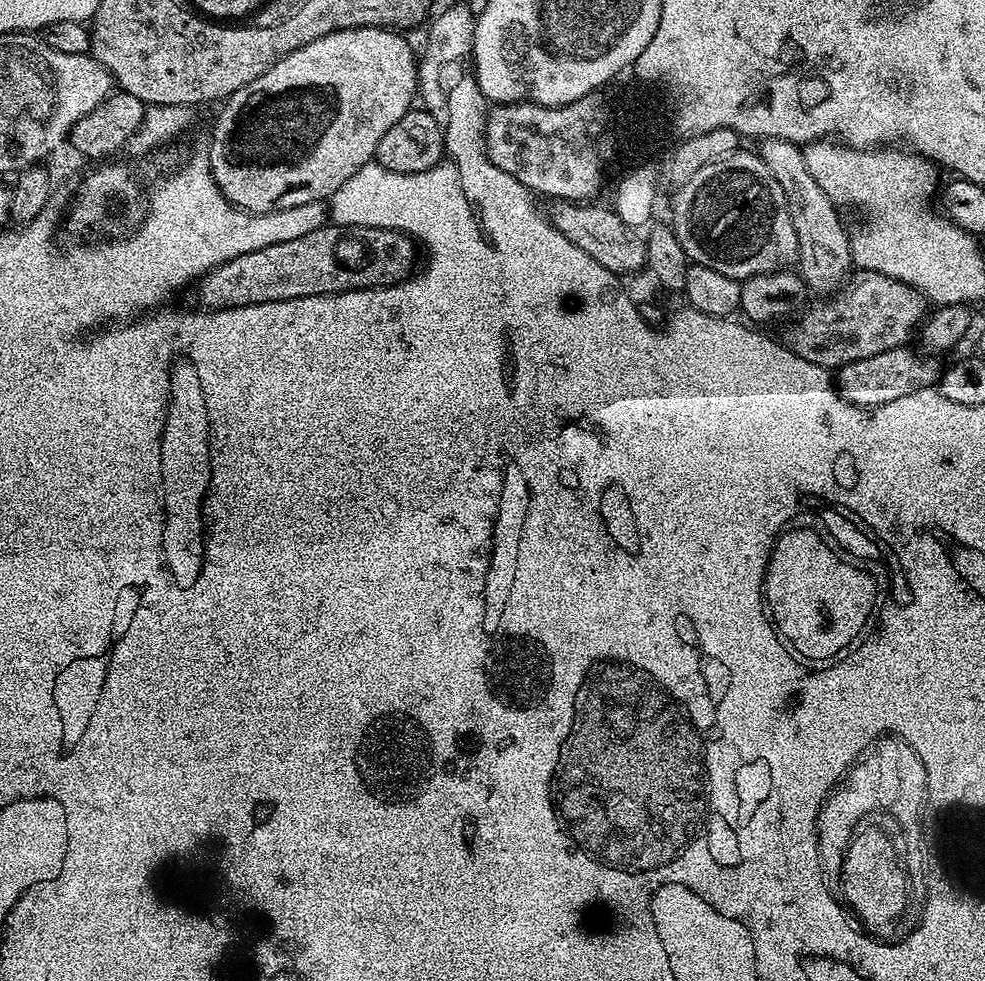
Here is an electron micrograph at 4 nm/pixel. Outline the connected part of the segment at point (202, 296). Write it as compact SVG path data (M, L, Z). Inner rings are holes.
M328 222L323 227L310 230L308 234L302 234L300 238L275 242L274 245L241 254L222 262L217 268L210 269L195 281L196 300L200 303L197 305L204 310L219 310L307 296L336 296L339 292L367 292L378 288L389 288L401 284L417 271L416 248L418 248L417 241L393 228L371 228Z

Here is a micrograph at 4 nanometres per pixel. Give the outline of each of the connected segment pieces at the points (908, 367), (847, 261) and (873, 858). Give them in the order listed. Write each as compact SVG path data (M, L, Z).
M905 346L874 354L874 358L850 362L838 372L840 395L860 408L876 408L879 404L894 402L894 398L906 398L906 394L914 394L914 390L939 385L942 375L941 357L935 351L921 351L915 352L912 346Z
M788 140L759 141L760 160L774 174L774 182L782 186L786 198L786 210L790 210L790 222L794 222L794 234L798 238L798 271L809 289L816 294L831 294L845 283L846 277L853 271L850 232L844 229L840 221L837 205L824 193L822 186L814 182L810 166L806 166L804 148Z
M861 827L848 843L844 866L838 873L838 879L844 883L842 898L846 904L848 902L851 915L869 933L880 934L876 932L884 932L899 922L908 904L908 876L896 857L896 848L891 838L880 828L867 827Z

